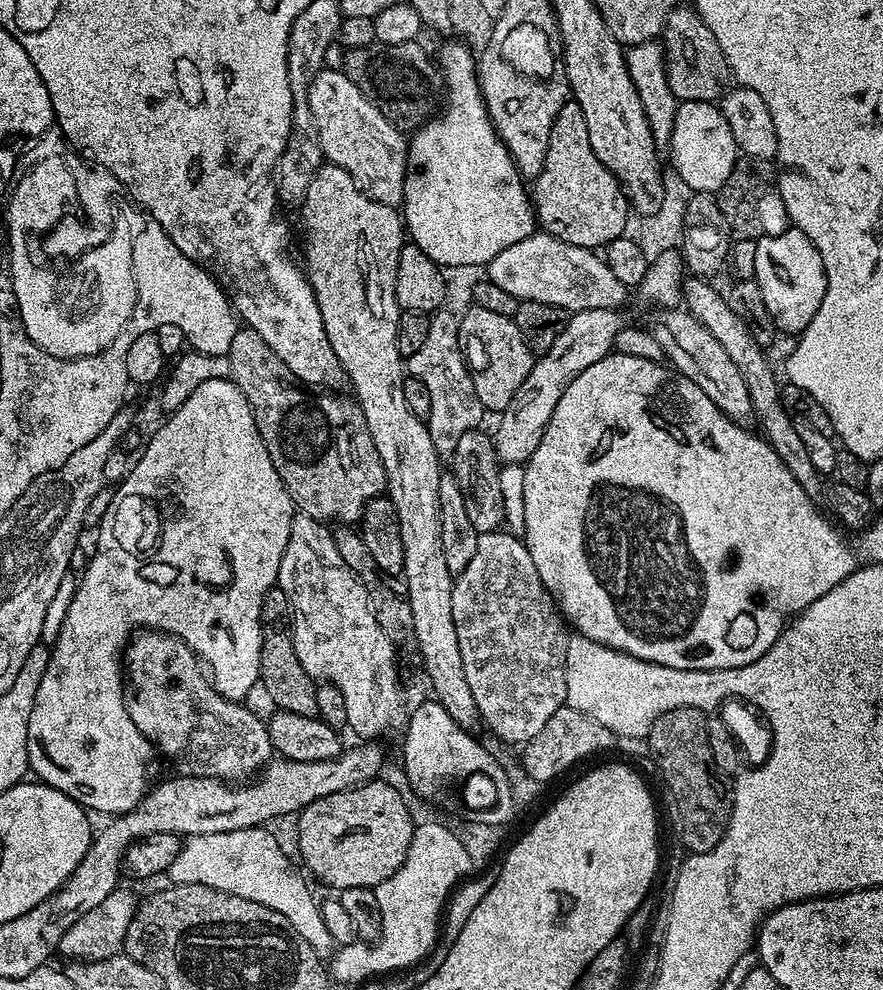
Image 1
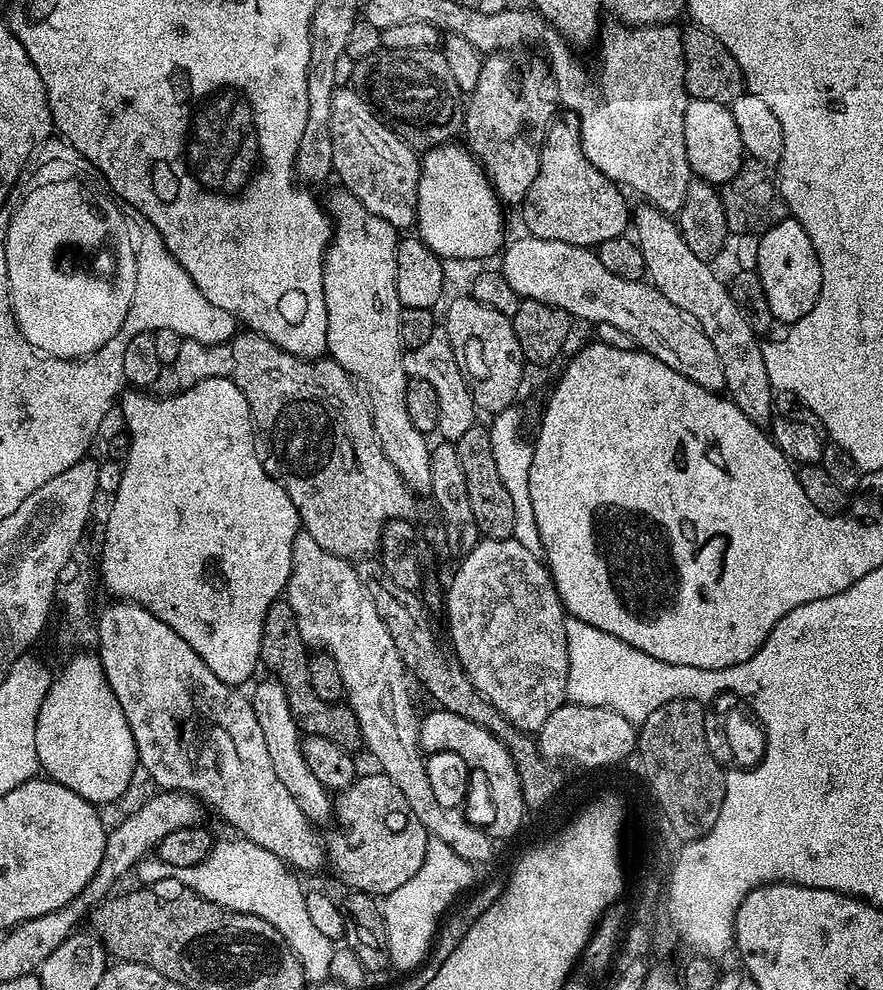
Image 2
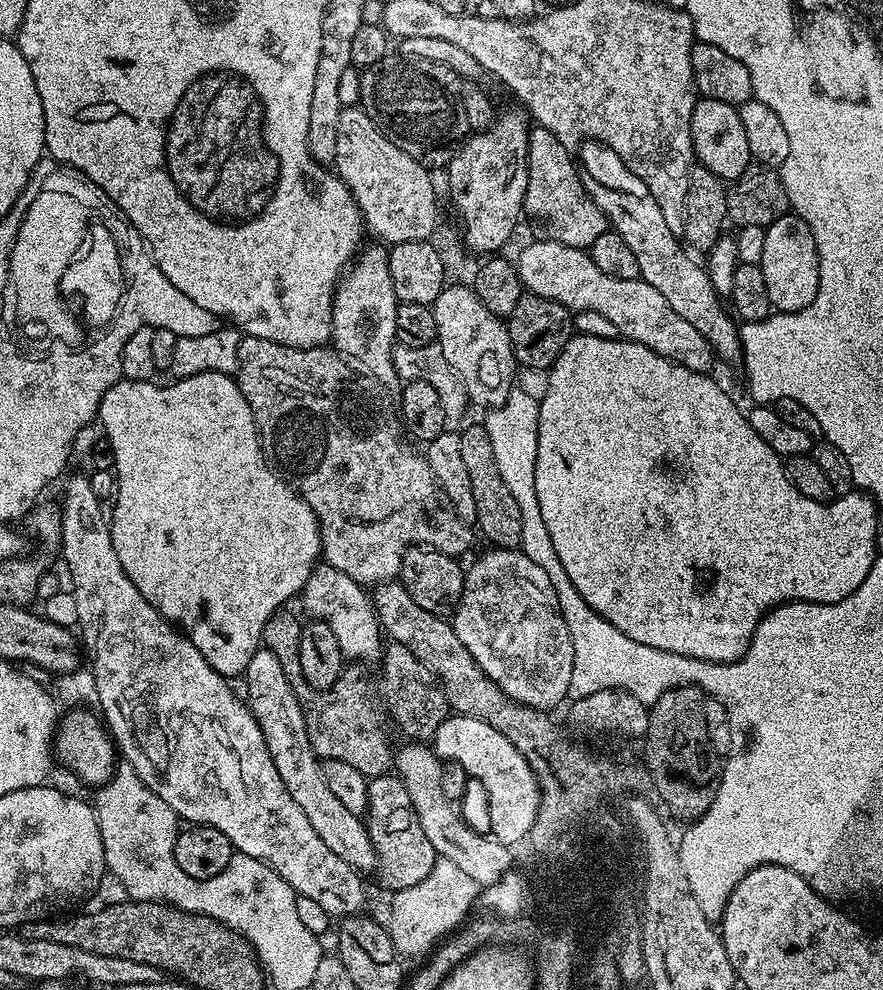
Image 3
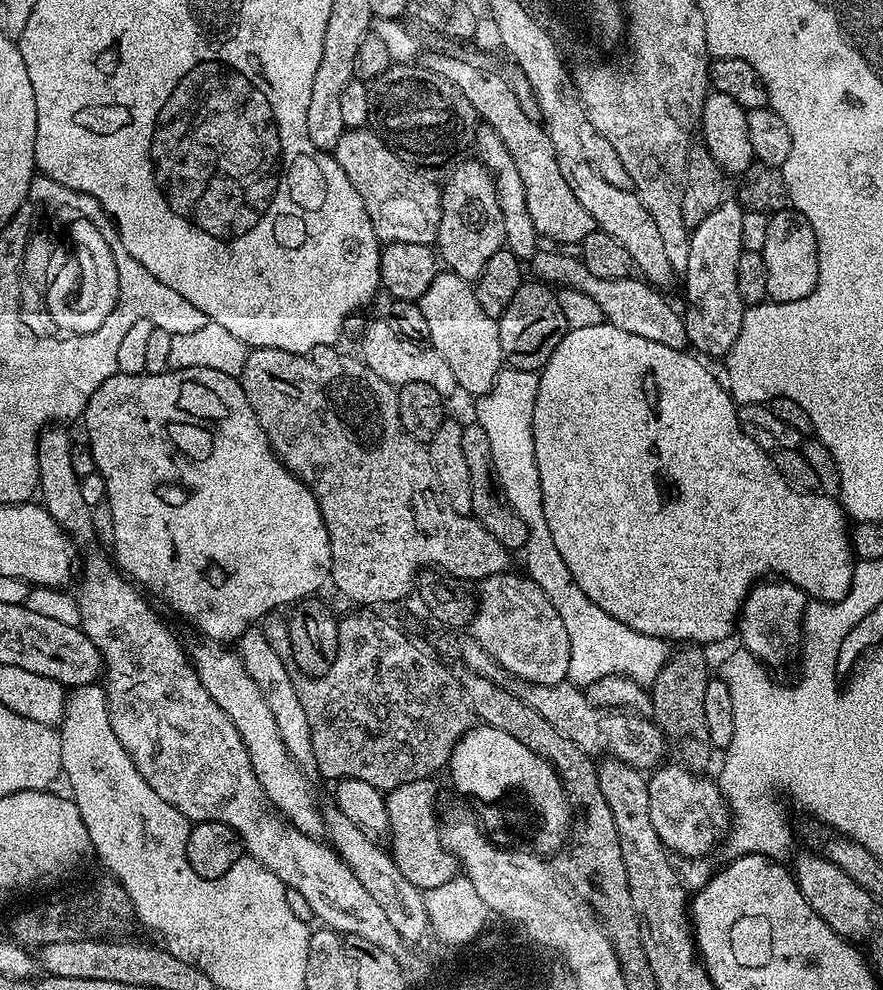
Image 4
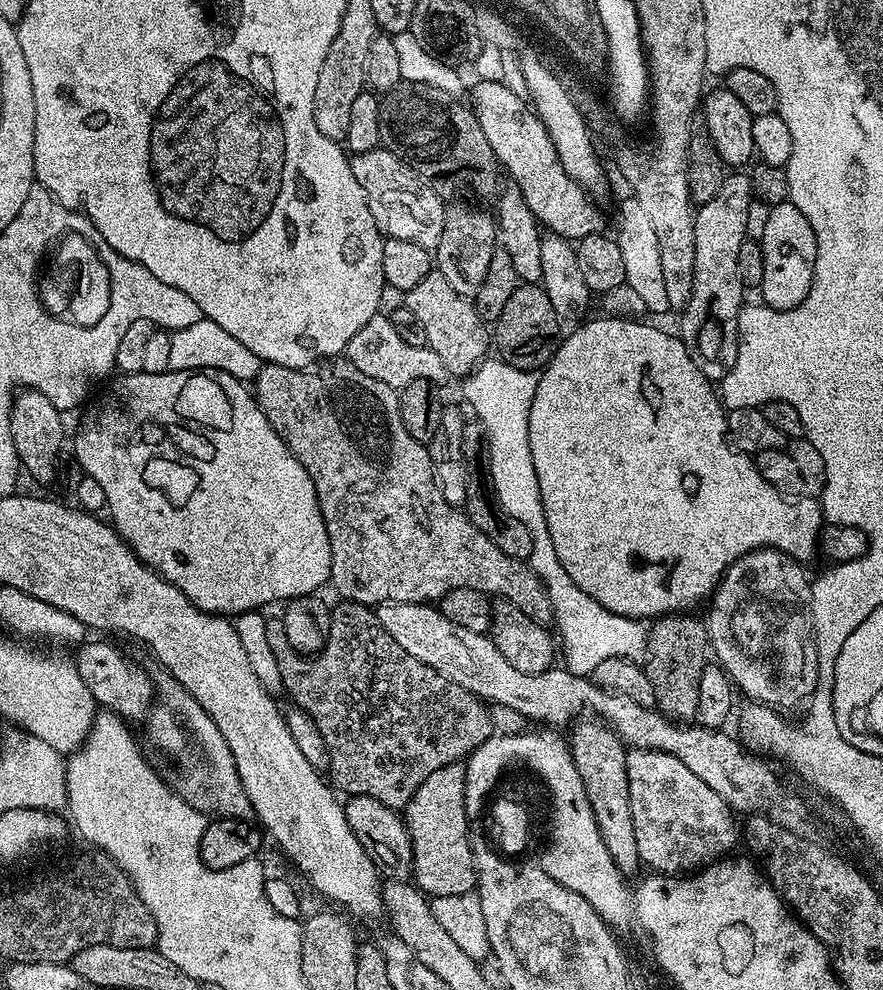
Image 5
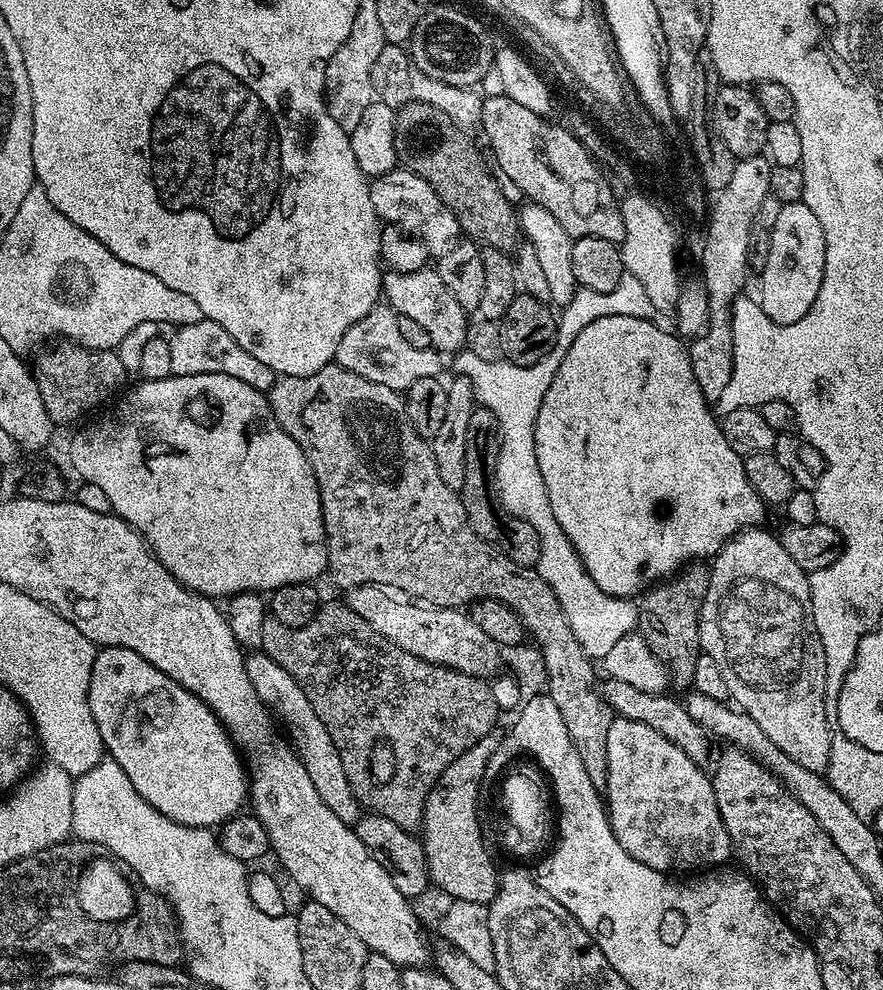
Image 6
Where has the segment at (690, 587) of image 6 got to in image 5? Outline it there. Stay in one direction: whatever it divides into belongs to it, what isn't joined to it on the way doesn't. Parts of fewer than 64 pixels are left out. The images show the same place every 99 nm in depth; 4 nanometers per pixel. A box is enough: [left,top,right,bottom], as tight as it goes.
[646,614,710,722]

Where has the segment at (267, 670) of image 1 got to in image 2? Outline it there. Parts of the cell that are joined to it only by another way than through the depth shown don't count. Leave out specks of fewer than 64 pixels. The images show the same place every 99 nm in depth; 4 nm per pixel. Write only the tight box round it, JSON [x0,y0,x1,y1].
[260,599,361,749]

